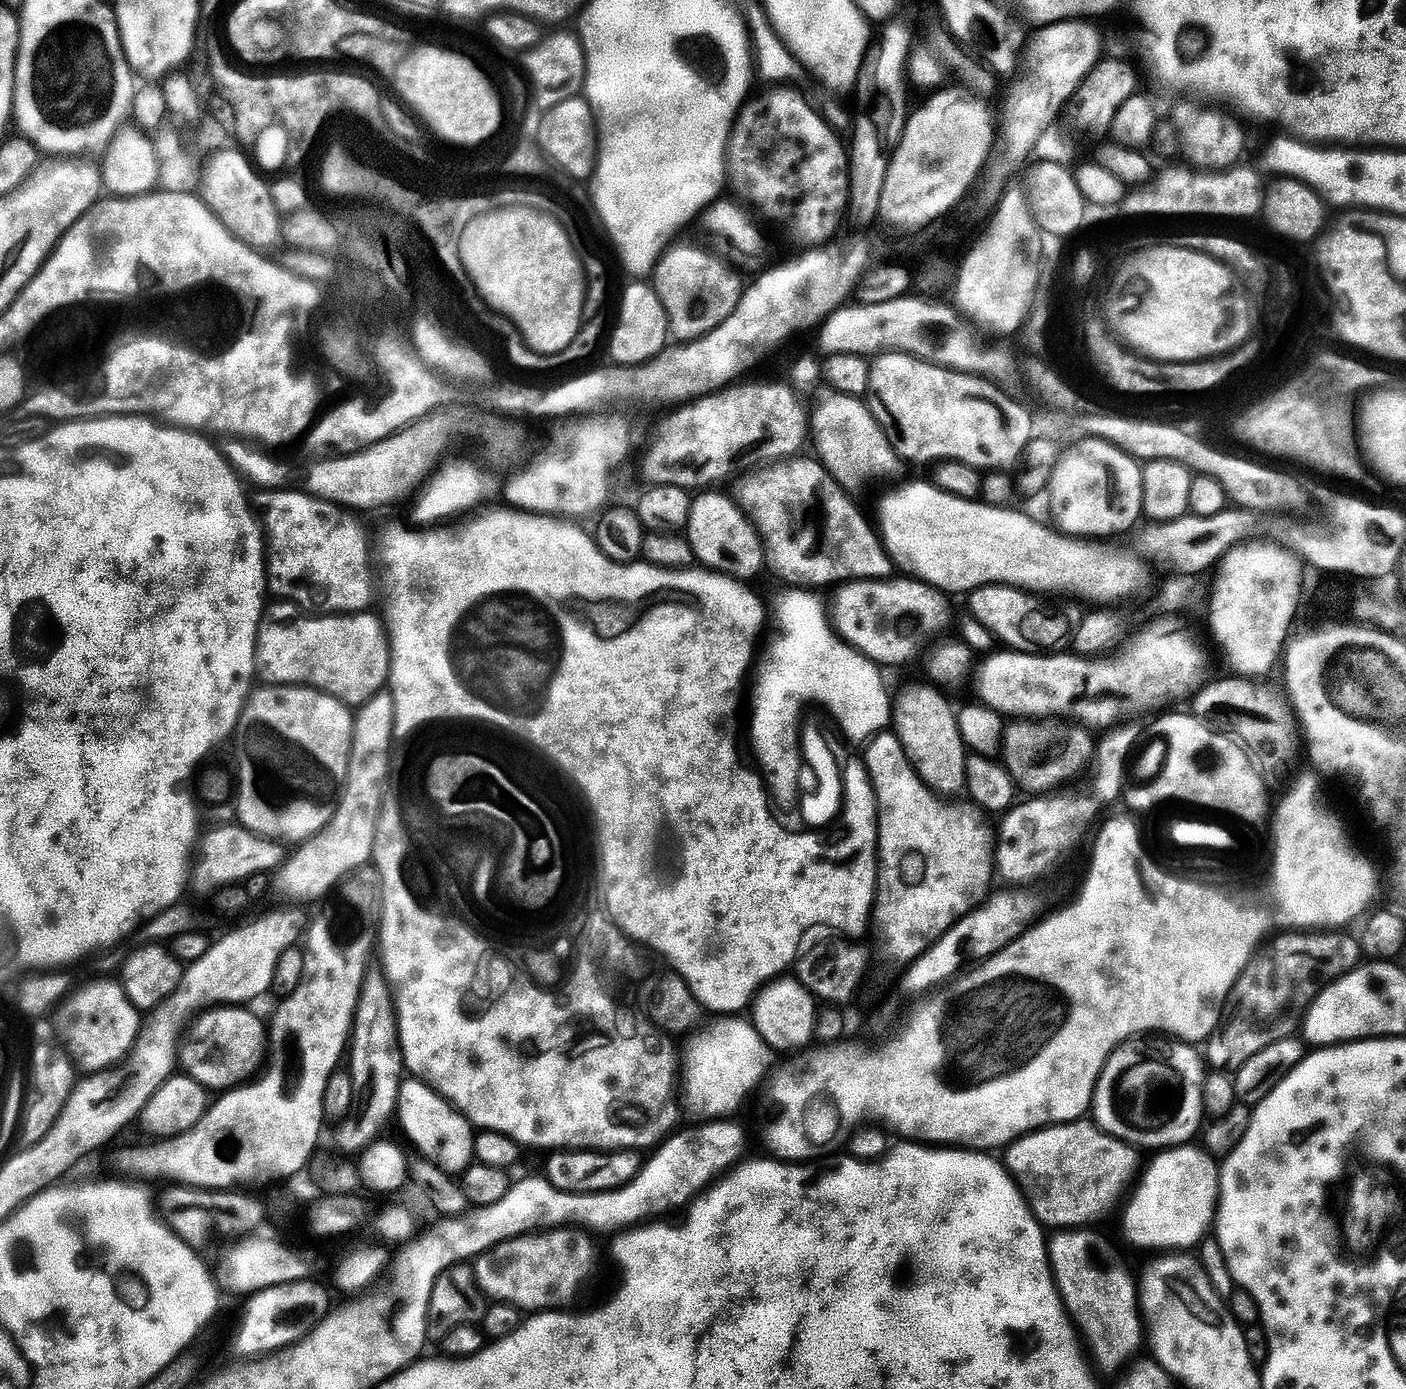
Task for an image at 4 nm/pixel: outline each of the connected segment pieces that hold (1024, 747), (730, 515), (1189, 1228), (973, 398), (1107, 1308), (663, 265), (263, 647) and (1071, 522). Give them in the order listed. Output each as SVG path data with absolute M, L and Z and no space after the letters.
M1020 718L1005 727L1002 757L1017 789L1028 796L1049 795L1059 782L1076 777L1095 757L1095 739L1086 728L1058 728L1048 722L1029 722Z
M720 490L701 491L693 499L686 535L697 561L710 572L752 582L760 571L765 571L764 543L760 541L760 533L731 495L724 493L723 496Z
M1195 1143L1166 1148L1153 1156L1156 1157L1149 1164L1147 1161L1123 1205L1120 1228L1124 1231L1124 1240L1151 1254L1180 1254L1192 1250L1207 1232L1209 1235L1213 1231L1216 1223L1220 1164L1217 1157Z
M882 352L871 361L871 365L870 386L868 387L866 403L870 411L873 412L874 418L881 424L882 430L888 436L888 441L892 444L892 449L897 452L902 461L907 462L909 465L912 463L935 466L943 461L953 460L954 462L965 464L971 468L979 468L985 473L1012 470L1012 467L1015 469L1021 463L1027 444L1034 437L1034 431L1032 431L1032 416L1023 408L1024 404L1019 399L1012 399L1003 388L997 387L992 381L982 376L940 367L929 361L920 360L918 357L911 356L905 352Z
M1087 1227L1075 1230L1060 1230L1056 1237L1048 1240L1048 1259L1052 1261L1052 1275L1056 1278L1056 1285L1064 1306L1072 1317L1081 1337L1086 1341L1086 1352L1091 1363L1101 1373L1116 1372L1127 1369L1130 1364L1128 1356L1135 1357L1141 1347L1146 1344L1146 1321L1140 1311L1140 1297L1138 1295L1138 1280L1135 1275L1128 1273L1128 1268L1116 1257L1116 1252L1099 1236Z
M676 242L665 251L660 261L656 263L654 287L668 315L671 335L675 339L677 336L677 341L687 342L700 340L710 334L712 330L718 330L718 326L722 326L722 322L726 322L734 314L746 284L745 281L740 281L739 274L722 257L715 256L714 253L707 252L706 249L699 248L696 244L679 244Z
M272 602L267 605L264 620L260 623L260 637L256 643L256 674L265 685L268 686L303 686L315 688L317 692L324 692L335 700L340 700L349 706L364 704L381 691L388 683L388 661L390 653L388 650L388 634L379 615L372 616L371 611L353 612L351 614L309 614L299 604L287 602Z
M1081 440L1081 444L1061 451L1047 486L1056 515L1055 527L1072 538L1102 538L1098 536L1128 531L1144 516L1141 461L1106 440Z

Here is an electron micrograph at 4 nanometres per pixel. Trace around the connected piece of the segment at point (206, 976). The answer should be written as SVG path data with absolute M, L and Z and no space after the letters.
M296 906L285 912L270 912L254 924L246 924L228 932L220 941L213 943L193 964L184 969L182 982L159 1006L151 1009L152 1016L143 1021L143 1032L132 1049L130 1057L130 1082L137 1090L144 1084L152 1086L173 1075L178 1068L178 1045L190 1018L217 1006L248 1006L259 996L271 993L276 980L278 962L288 948L301 943L306 919Z

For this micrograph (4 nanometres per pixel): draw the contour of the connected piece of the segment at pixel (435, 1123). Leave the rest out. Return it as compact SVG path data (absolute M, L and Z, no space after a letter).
M415 1078L400 1086L398 1124L424 1160L449 1174L463 1174L474 1163L474 1126L453 1104L449 1104L429 1084Z

